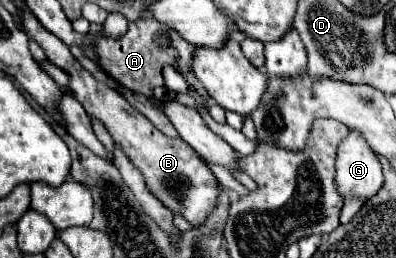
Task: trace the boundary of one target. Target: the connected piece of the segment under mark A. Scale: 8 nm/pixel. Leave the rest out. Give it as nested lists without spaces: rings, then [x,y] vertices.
[[[143,16],[135,22],[129,22],[129,30],[121,38],[97,36],[101,30],[103,30],[101,24],[91,24],[87,36],[93,38],[93,48],[95,48],[99,66],[111,78],[115,78],[121,86],[125,86],[131,92],[137,92],[137,94],[143,94],[143,96],[151,98],[155,88],[165,86],[163,66],[171,64],[173,68],[177,68],[185,74],[185,78],[191,82],[191,86],[203,98],[203,106],[209,108],[207,106],[209,96],[203,92],[203,86],[199,84],[199,80],[195,80],[195,74],[191,74],[191,52],[195,50],[195,46],[189,44],[187,40],[183,40],[183,36],[179,36],[179,32],[175,32],[173,28],[167,28],[167,24],[159,24],[153,16]]]

